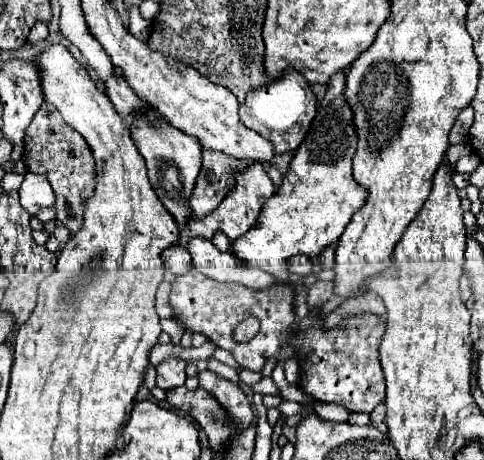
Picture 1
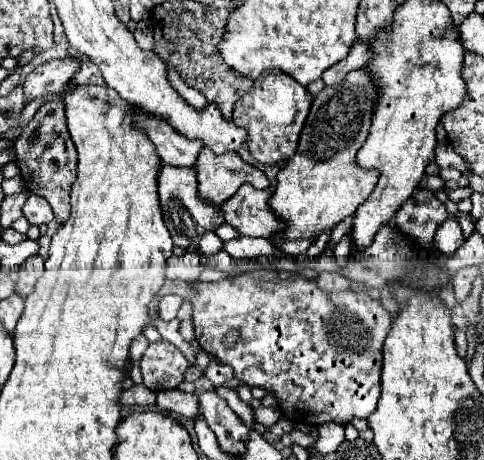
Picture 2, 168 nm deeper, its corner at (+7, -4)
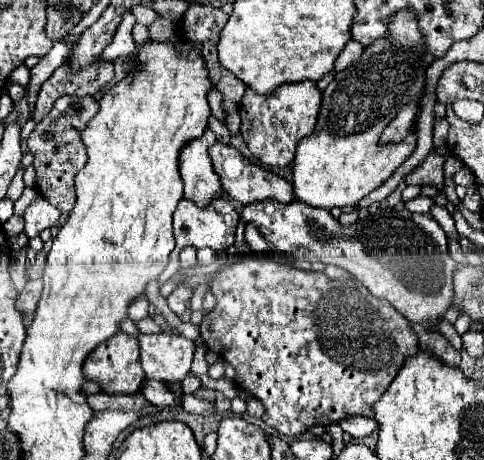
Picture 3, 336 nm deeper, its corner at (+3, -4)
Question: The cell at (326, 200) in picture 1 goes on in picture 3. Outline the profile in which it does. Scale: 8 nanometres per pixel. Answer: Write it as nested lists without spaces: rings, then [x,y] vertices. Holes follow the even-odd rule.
[[[399,12],[397,16],[391,18],[389,30],[391,30],[389,40],[379,40],[377,44],[367,46],[363,56],[347,70],[335,74],[333,82],[323,90],[323,102],[321,102],[321,112],[315,130],[311,136],[301,140],[295,152],[295,162],[293,162],[295,200],[323,210],[331,210],[335,206],[337,208],[353,206],[369,192],[385,184],[387,178],[415,150],[415,142],[417,142],[415,136],[409,136],[409,140],[401,144],[379,146],[379,136],[383,128],[389,124],[389,120],[401,110],[401,106],[417,100],[425,86],[425,68],[421,66],[423,42],[421,42],[421,32],[417,28],[417,16],[413,16],[413,12]]]

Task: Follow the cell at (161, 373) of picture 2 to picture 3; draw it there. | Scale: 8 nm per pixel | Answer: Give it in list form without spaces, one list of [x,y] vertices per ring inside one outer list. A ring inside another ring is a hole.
[[[141,334],[139,348],[145,376],[165,384],[181,382],[195,356],[195,342],[177,334]]]

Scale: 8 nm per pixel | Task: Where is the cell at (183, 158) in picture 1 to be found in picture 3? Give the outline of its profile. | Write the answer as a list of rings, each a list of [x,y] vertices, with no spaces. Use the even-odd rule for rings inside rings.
[[[181,198],[179,206],[173,214],[173,232],[175,232],[175,250],[171,252],[171,266],[169,270],[175,270],[179,266],[179,252],[187,246],[195,246],[195,248],[213,248],[213,250],[225,250],[229,246],[233,246],[235,242],[235,230],[239,224],[239,214],[237,210],[229,204],[229,200],[225,198],[213,198],[207,206],[199,206],[193,200]]]

